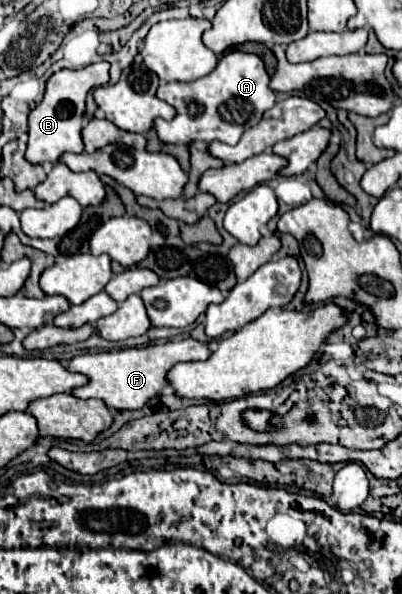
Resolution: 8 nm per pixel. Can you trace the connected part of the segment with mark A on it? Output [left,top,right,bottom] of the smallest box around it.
[154,50,276,144]

